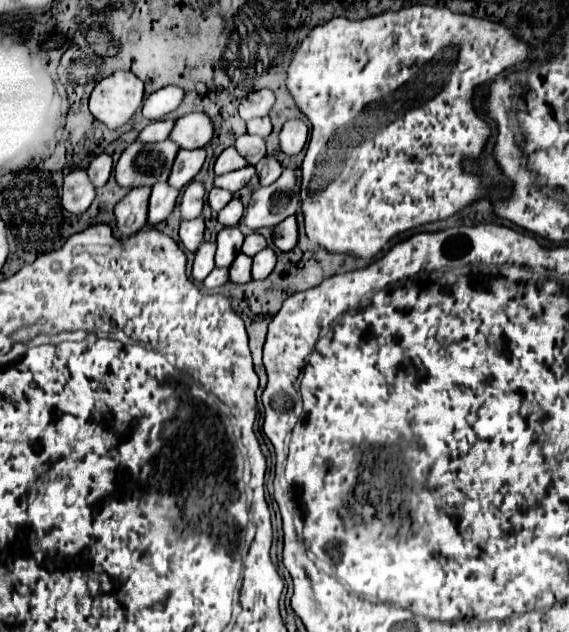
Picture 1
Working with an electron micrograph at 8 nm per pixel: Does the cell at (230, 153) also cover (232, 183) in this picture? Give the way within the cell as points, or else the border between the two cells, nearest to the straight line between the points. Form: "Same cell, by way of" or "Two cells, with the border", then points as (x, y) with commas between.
Two cells, with the border (216, 177), (222, 176), (223, 174), (227, 174), (227, 172), (233, 172), (233, 170), (239, 170), (239, 168), (244, 168), (248, 165)

